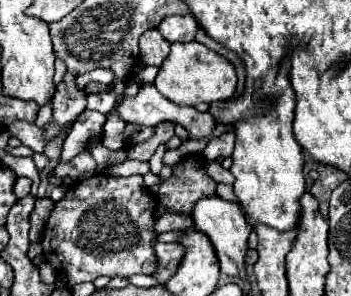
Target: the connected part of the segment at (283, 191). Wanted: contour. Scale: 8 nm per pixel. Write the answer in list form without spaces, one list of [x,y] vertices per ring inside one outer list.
[[[291,54],[281,62],[277,74],[277,86],[283,94],[271,108],[269,116],[257,116],[247,122],[235,124],[235,150],[231,174],[235,176],[233,192],[237,202],[243,206],[247,222],[257,228],[257,224],[271,226],[279,232],[293,230],[299,220],[299,196],[305,192],[303,178],[303,154],[301,146],[293,136],[293,110],[295,110],[295,92],[289,80]]]

